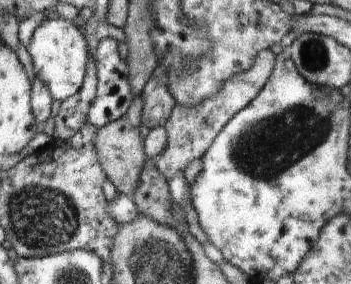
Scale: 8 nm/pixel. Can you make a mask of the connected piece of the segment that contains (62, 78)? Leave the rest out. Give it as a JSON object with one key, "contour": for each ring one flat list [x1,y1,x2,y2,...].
{"contour":[[62,18,46,19,34,31,30,41,27,50,32,58,34,73,37,79,45,85,52,99,63,102,78,93,86,73,88,46,77,25]]}

